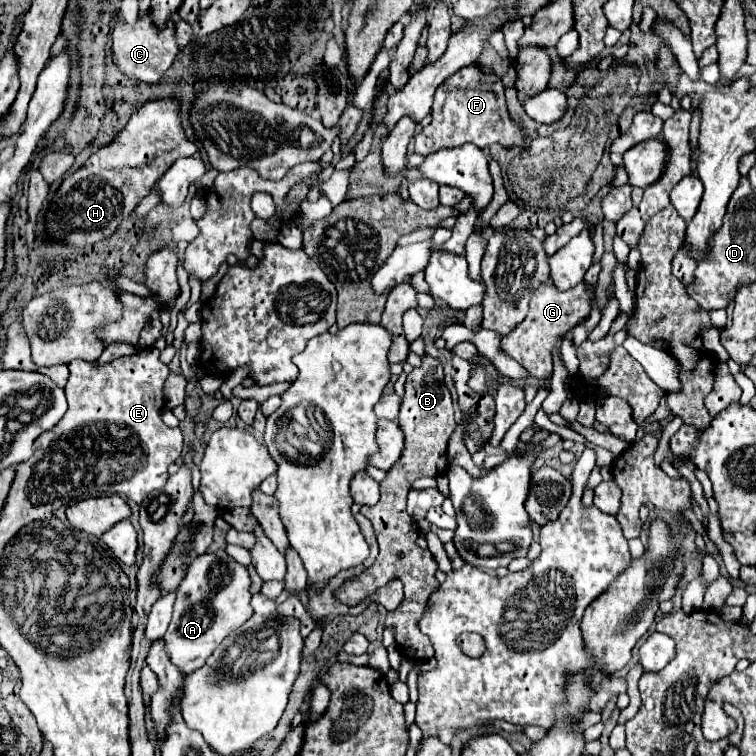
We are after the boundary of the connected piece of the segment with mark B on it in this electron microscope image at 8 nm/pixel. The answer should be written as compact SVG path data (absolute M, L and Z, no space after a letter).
M422 358L422 366L414 368L412 374L408 374L406 380L406 394L402 396L400 404L400 416L398 426L404 432L404 454L400 456L400 462L392 466L392 470L386 472L386 478L380 482L382 496L376 506L362 506L360 512L372 522L378 544L380 544L380 556L376 562L362 570L362 574L346 580L338 592L334 594L342 604L358 604L364 600L370 592L374 592L384 582L390 582L392 578L400 578L404 582L404 594L406 598L402 604L388 612L384 620L384 628L394 628L396 644L404 650L406 658L412 662L424 662L434 656L432 644L428 636L424 636L418 630L416 618L420 618L428 596L438 588L438 582L434 578L434 572L438 570L438 564L432 560L428 550L422 550L416 546L418 538L418 526L412 520L412 516L406 512L406 494L412 488L412 482L422 476L438 476L446 472L448 468L448 440L454 432L454 412L452 412L452 400L450 392L444 384L444 372L436 358Z

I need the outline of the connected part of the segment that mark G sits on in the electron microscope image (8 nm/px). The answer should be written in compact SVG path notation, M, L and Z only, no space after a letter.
M580 282L580 286L574 286L572 290L566 292L556 290L556 286L552 284L540 284L534 290L534 296L530 300L530 312L524 318L524 322L520 322L520 326L516 326L512 334L506 334L500 340L502 352L514 358L528 372L528 376L546 380L552 374L552 350L556 342L560 340L562 334L572 330L590 314L592 304L594 304L594 296L586 292L584 282Z

